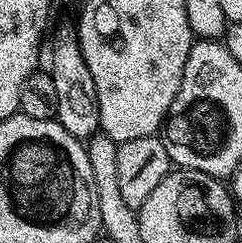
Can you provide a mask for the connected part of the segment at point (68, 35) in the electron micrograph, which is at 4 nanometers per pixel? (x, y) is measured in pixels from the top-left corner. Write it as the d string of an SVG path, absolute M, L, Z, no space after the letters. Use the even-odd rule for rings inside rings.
M63 24L55 32L55 37L50 37L51 65L49 71L54 83L54 92L57 93L57 110L55 119L73 138L88 141L100 131L99 107L97 106L97 86L93 86L93 74L89 74L89 66L85 66L85 56L81 54L79 33L76 25Z

